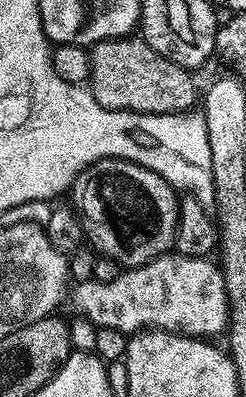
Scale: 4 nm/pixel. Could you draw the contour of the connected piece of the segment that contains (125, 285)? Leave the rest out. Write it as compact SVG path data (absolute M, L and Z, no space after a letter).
M169 252L141 266L121 269L118 280L110 280L110 284L80 280L70 290L72 306L83 321L99 329L116 329L127 336L162 330L212 340L215 334L223 335L230 323L224 272L212 261L211 257L191 258Z

